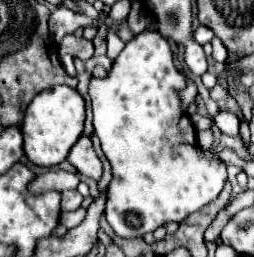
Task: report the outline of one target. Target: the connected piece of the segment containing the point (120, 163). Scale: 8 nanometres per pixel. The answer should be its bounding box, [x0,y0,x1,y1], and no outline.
[89,30,228,238]

